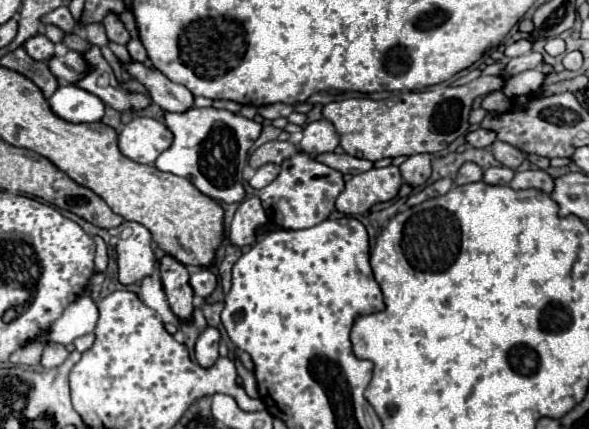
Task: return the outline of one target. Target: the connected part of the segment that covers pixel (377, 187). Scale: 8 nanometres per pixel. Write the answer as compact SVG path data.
M388 165L354 175L336 199L336 209L344 215L366 215L372 205L396 197L402 185L398 167Z

